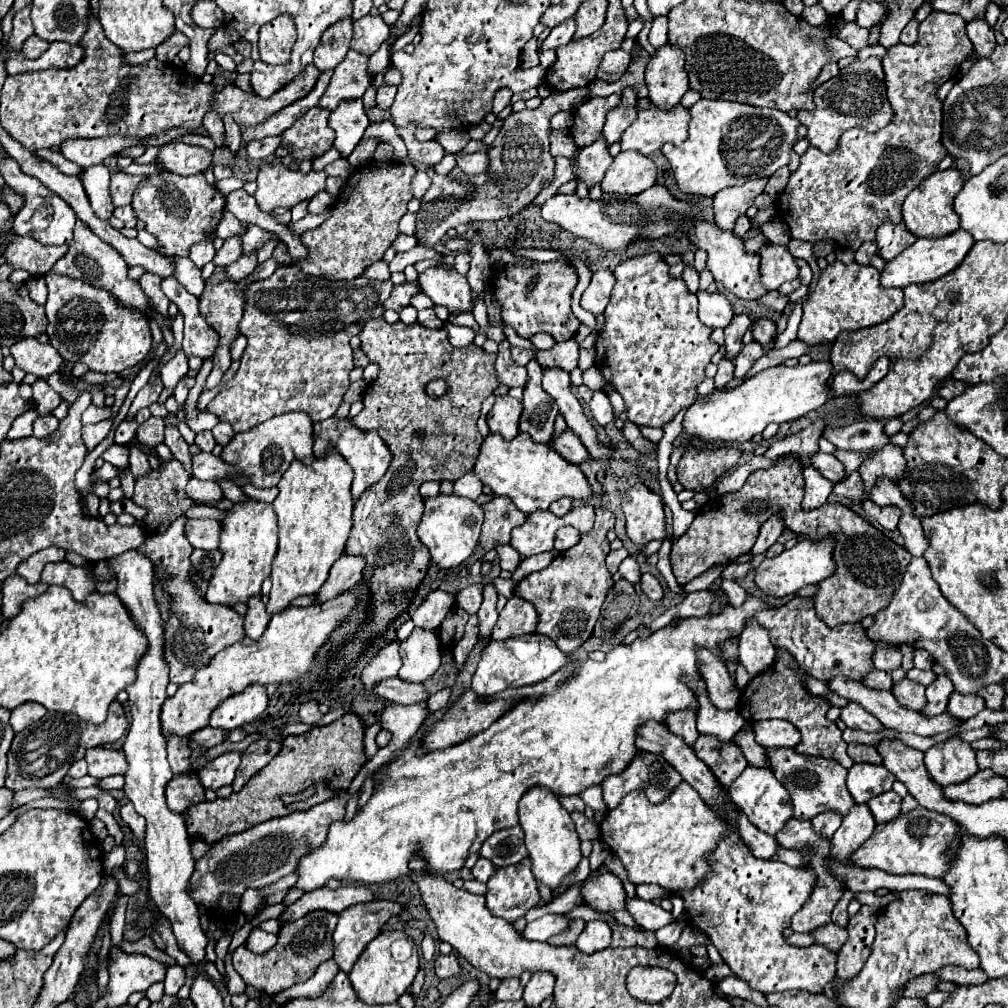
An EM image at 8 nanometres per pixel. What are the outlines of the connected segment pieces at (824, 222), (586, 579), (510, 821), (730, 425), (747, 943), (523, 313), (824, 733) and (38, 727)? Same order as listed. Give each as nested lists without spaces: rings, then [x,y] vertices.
[[[931,12],[919,24],[919,40],[913,46],[895,44],[887,48],[883,58],[883,70],[887,80],[887,94],[893,108],[893,120],[889,126],[881,128],[879,132],[865,132],[853,128],[841,136],[841,148],[833,154],[823,154],[819,148],[809,146],[809,150],[801,156],[799,168],[791,174],[789,184],[781,192],[775,208],[777,216],[789,226],[791,238],[805,240],[805,242],[819,242],[819,240],[833,240],[843,248],[853,252],[859,250],[863,242],[875,240],[875,230],[885,224],[899,224],[903,222],[901,206],[907,194],[917,188],[927,176],[931,176],[939,162],[947,156],[941,144],[941,108],[943,102],[937,98],[937,90],[941,84],[951,80],[959,64],[973,52],[973,44],[965,34],[967,22],[959,14],[951,12]]]
[[[595,508],[595,514],[597,520],[589,534],[581,534],[581,540],[573,548],[557,554],[545,570],[531,572],[515,586],[515,594],[533,602],[537,610],[539,622],[535,632],[549,636],[565,654],[577,650],[591,636],[605,594],[613,586],[613,578],[605,568],[605,558],[609,554],[609,540],[605,534],[615,526],[615,516],[603,508]]]
[[[747,596],[747,600],[739,608],[727,604],[721,608],[719,614],[677,620],[677,624],[667,624],[647,638],[637,638],[631,644],[617,644],[611,652],[607,652],[603,662],[595,662],[589,658],[575,660],[573,664],[559,668],[553,676],[539,684],[533,684],[529,688],[505,690],[501,698],[517,698],[517,702],[487,730],[469,736],[461,744],[417,754],[423,746],[423,740],[413,740],[403,756],[373,772],[375,790],[367,804],[357,810],[351,820],[333,822],[329,826],[327,840],[317,848],[309,848],[309,852],[299,860],[295,868],[297,882],[293,888],[311,892],[323,888],[331,878],[361,884],[385,884],[401,876],[411,876],[411,858],[425,860],[425,872],[431,874],[461,870],[467,856],[479,852],[483,842],[491,834],[519,824],[517,804],[527,790],[535,786],[545,786],[551,788],[551,792],[557,796],[581,794],[589,786],[601,784],[605,776],[623,772],[631,764],[631,760],[639,754],[639,748],[635,746],[637,732],[647,720],[655,720],[667,726],[667,716],[671,712],[691,708],[697,714],[697,696],[685,682],[681,682],[681,678],[687,676],[695,682],[703,680],[699,672],[701,650],[709,650],[713,656],[727,664],[721,644],[731,640],[733,636],[739,638],[747,626],[747,620],[757,610],[767,608],[773,606],[759,596]]]
[[[881,358],[877,360],[877,366],[869,370],[865,380],[857,380],[851,372],[843,370],[841,374],[833,376],[831,380],[831,364],[829,362],[811,362],[807,366],[775,366],[767,368],[763,372],[757,372],[755,376],[747,378],[735,388],[721,388],[713,390],[707,396],[699,396],[693,406],[685,412],[683,418],[683,432],[689,436],[697,436],[703,444],[715,444],[715,446],[741,446],[747,444],[755,434],[761,434],[769,424],[783,424],[801,418],[809,410],[817,410],[821,404],[829,400],[829,392],[841,396],[841,394],[855,394],[859,390],[867,390],[873,384],[877,384],[887,374],[889,360]]]
[[[727,820],[727,824],[731,826],[733,836],[729,836],[729,840],[723,840],[717,846],[717,856],[713,856],[713,872],[709,872],[709,880],[705,880],[705,884],[701,884],[701,888],[695,888],[693,892],[679,892],[679,896],[685,900],[685,908],[691,924],[695,924],[701,932],[705,932],[711,938],[713,946],[719,950],[719,954],[729,964],[733,974],[745,980],[753,990],[769,994],[769,992],[799,988],[813,994],[823,994],[823,988],[835,976],[837,954],[829,952],[819,944],[809,947],[789,946],[785,944],[785,938],[781,934],[789,926],[793,914],[813,894],[813,888],[817,884],[815,872],[809,866],[793,868],[787,866],[785,862],[755,858],[749,852],[749,848],[741,842],[735,824],[731,820]]]
[[[545,262],[535,266],[503,264],[493,270],[491,288],[503,306],[503,320],[521,338],[531,338],[537,332],[551,334],[557,342],[569,340],[579,328],[579,320],[571,312],[571,294],[577,286],[577,272],[565,262]]]
[[[777,648],[777,656],[773,666],[769,666],[765,672],[757,674],[743,690],[739,710],[741,716],[753,724],[761,718],[781,718],[791,722],[799,732],[801,732],[801,742],[793,748],[797,754],[807,754],[807,756],[821,756],[821,758],[833,758],[841,762],[845,768],[853,766],[853,760],[845,754],[847,744],[841,738],[841,730],[827,718],[827,712],[831,708],[831,702],[813,696],[805,682],[803,682],[803,670],[799,668],[795,656],[783,648]]]
[[[115,700],[109,706],[107,720],[103,724],[91,724],[79,720],[75,714],[61,714],[61,712],[47,712],[41,720],[33,722],[29,728],[15,734],[11,750],[9,750],[9,768],[5,786],[11,790],[25,790],[25,788],[51,788],[57,786],[71,764],[85,756],[89,748],[115,742],[125,734],[127,718],[123,706]]]

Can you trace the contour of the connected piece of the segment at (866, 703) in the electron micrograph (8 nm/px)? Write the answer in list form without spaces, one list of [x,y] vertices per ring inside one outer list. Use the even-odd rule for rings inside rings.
[[[829,680],[827,684],[831,690],[835,690],[839,696],[853,700],[857,704],[861,704],[867,712],[871,712],[885,728],[897,730],[897,732],[913,732],[919,736],[939,736],[943,732],[951,732],[955,728],[959,728],[963,724],[963,720],[949,716],[949,712],[937,714],[937,716],[923,716],[921,712],[913,712],[913,710],[905,710],[899,706],[899,702],[895,700],[895,696],[891,692],[877,692],[877,690],[869,690],[865,688],[865,684],[857,684],[855,680]]]

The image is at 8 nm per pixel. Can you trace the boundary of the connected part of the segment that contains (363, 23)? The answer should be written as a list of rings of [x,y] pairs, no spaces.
[[[367,14],[361,20],[353,22],[351,48],[365,54],[373,54],[387,36],[389,36],[389,26],[383,22],[383,18],[379,14],[377,16]]]

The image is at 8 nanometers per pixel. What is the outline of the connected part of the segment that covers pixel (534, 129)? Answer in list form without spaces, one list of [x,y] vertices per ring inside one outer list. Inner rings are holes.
[[[589,87],[573,88],[565,92],[551,92],[545,100],[543,100],[543,106],[537,108],[537,112],[529,112],[527,108],[519,114],[513,114],[517,116],[517,128],[501,128],[501,132],[497,134],[495,142],[491,144],[491,150],[489,150],[489,176],[491,180],[483,186],[477,186],[473,198],[467,198],[467,186],[461,186],[461,184],[451,184],[447,180],[447,176],[439,176],[433,168],[427,168],[427,176],[431,178],[431,186],[429,190],[425,192],[425,196],[421,198],[421,210],[417,212],[417,232],[415,232],[415,238],[419,244],[427,246],[427,248],[433,248],[437,246],[443,236],[447,234],[449,228],[457,228],[459,224],[467,224],[467,222],[475,222],[475,220],[501,220],[505,218],[507,214],[513,214],[517,208],[523,208],[527,204],[531,204],[531,200],[543,190],[547,188],[553,178],[555,178],[555,158],[549,154],[549,134],[551,134],[551,116],[561,111],[573,111],[577,106],[583,104],[583,100],[589,98]]]

